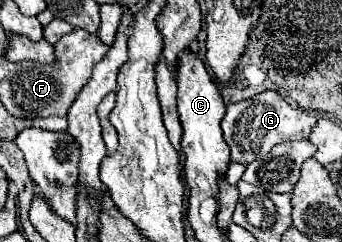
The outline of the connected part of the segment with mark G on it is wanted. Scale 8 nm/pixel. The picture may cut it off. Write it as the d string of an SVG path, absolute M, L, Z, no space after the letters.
M261 92L249 100L241 100L237 104L227 106L227 114L221 120L223 138L231 148L231 160L241 164L251 164L255 158L267 154L275 144L285 140L303 140L309 136L317 118L307 110L293 108L287 104L277 92Z

